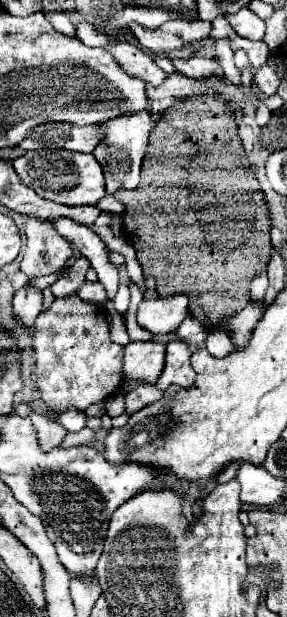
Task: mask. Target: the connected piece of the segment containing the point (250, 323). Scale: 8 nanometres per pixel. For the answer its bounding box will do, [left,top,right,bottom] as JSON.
[227,301,267,347]

